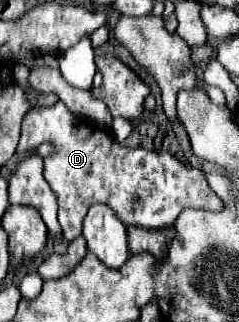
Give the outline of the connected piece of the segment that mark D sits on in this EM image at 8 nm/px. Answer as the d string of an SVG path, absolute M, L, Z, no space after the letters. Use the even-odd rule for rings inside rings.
M63 101L53 107L31 109L23 117L17 155L31 153L48 141L55 143L57 155L47 157L45 179L57 195L59 223L67 241L81 235L83 217L95 203L111 207L121 223L143 229L169 229L185 207L207 211L223 209L223 201L211 191L203 171L185 167L171 153L121 147L109 129L81 121L65 107Z

